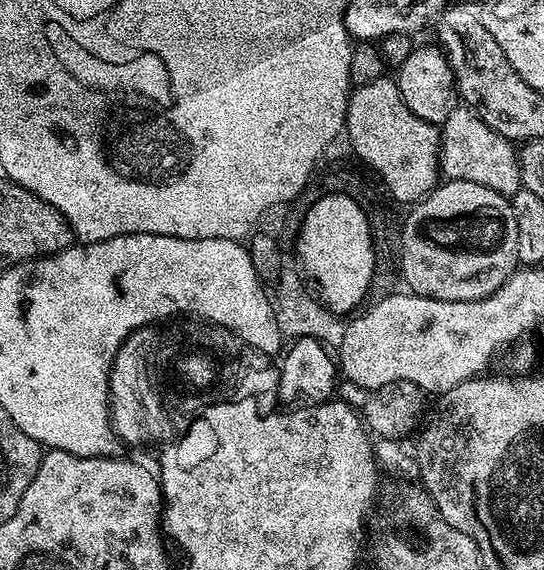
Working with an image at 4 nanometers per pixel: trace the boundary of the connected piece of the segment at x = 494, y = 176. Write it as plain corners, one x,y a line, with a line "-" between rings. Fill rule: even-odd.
460,105
440,128
440,172
447,179
472,181
502,195
513,196
522,188
518,152
514,144
481,121
471,108

